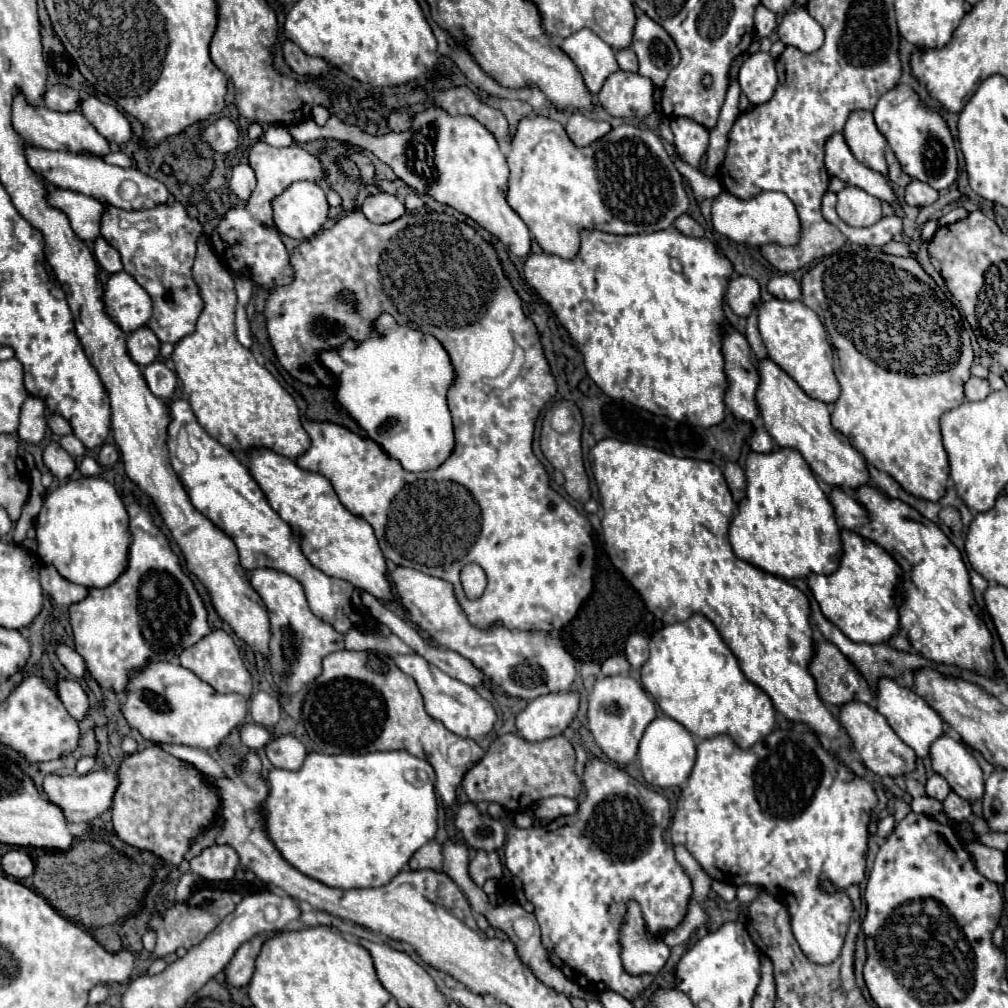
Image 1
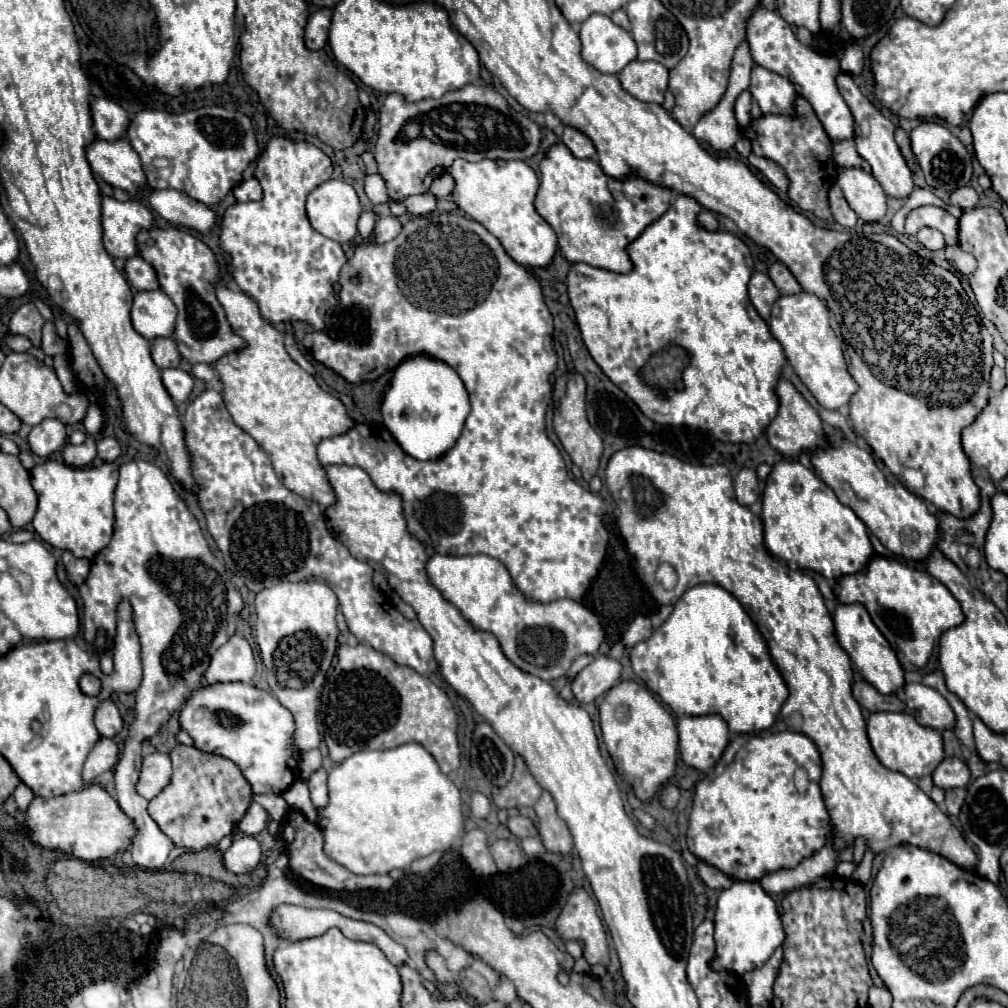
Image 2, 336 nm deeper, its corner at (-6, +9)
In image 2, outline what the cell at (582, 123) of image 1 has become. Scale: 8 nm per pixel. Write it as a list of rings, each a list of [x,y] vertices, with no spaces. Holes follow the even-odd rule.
[[[565,126],[563,144],[571,150],[571,154],[575,158],[595,158],[595,154],[597,154],[591,140],[585,134],[581,134],[579,130],[571,128],[571,126]]]

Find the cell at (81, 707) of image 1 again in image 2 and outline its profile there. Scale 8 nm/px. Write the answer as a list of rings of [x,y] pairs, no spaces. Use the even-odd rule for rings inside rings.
[[[111,700],[101,702],[101,706],[97,708],[95,726],[97,726],[99,734],[105,738],[113,738],[123,730],[123,718],[119,714],[119,708]]]

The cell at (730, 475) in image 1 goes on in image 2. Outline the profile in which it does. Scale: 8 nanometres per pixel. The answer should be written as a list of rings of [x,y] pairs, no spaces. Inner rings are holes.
[[[743,468],[735,478],[735,494],[741,506],[751,506],[761,496],[761,482],[751,468]]]

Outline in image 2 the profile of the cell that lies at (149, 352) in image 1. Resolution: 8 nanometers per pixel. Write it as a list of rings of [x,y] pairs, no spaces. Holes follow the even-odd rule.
[[[157,338],[153,340],[153,348],[151,348],[151,356],[155,360],[155,364],[163,370],[163,368],[177,368],[181,362],[181,354],[175,346],[175,342],[171,338]]]

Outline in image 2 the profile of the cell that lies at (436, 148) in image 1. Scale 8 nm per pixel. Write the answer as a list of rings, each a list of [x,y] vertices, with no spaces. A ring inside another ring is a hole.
[[[457,160],[449,168],[449,174],[457,182],[453,202],[471,220],[483,224],[517,264],[531,268],[547,268],[551,264],[557,250],[557,236],[535,210],[533,202],[539,190],[539,178],[533,168],[521,160]]]

